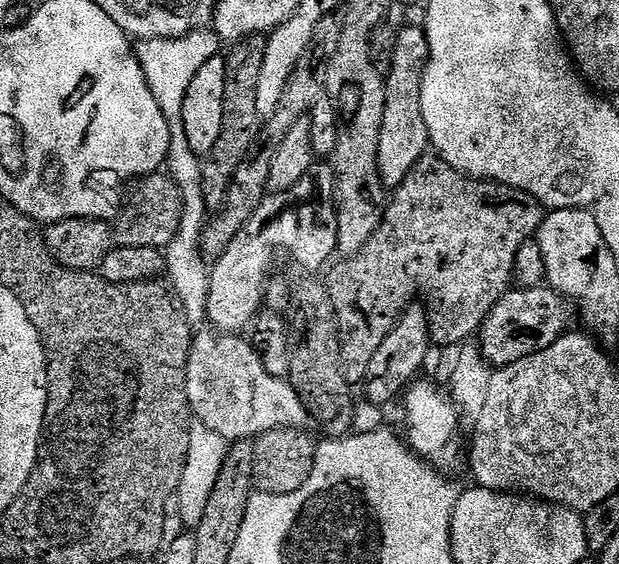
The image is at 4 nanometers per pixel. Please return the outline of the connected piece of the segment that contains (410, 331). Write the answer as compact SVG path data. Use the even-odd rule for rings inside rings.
M409 307L401 314L394 327L386 334L382 346L370 358L368 375L364 377L363 386L367 399L372 404L388 404L399 397L421 375L420 367L428 356L430 337L428 334L428 313L423 307Z

